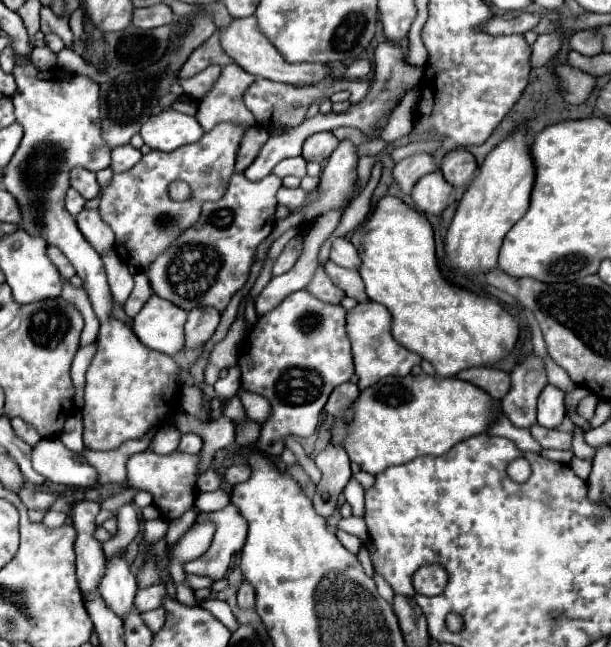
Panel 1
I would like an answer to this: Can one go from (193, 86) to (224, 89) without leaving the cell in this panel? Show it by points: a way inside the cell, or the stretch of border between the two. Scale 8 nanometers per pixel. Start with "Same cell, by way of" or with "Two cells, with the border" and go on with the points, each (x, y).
Two cells, with the border (196, 104), (211, 92), (213, 84), (216, 84), (220, 76), (221, 68)

